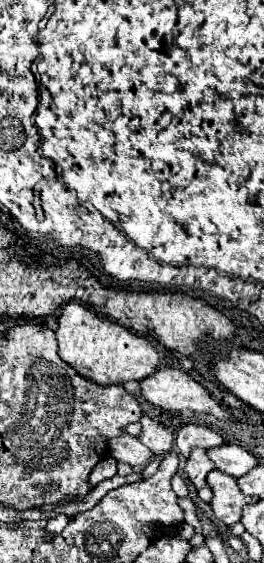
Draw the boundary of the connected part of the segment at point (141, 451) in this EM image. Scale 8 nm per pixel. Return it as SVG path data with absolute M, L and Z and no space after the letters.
M117 436L109 442L109 452L117 462L125 462L133 468L137 466L145 466L153 460L153 452L135 436Z

